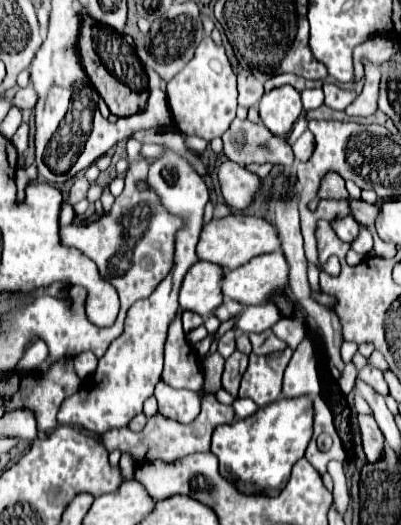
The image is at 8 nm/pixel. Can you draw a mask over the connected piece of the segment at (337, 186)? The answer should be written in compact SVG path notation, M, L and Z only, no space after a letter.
M327 174L323 178L319 196L321 198L349 198L349 194L345 190L345 184L343 184L343 178L339 178L337 174Z

